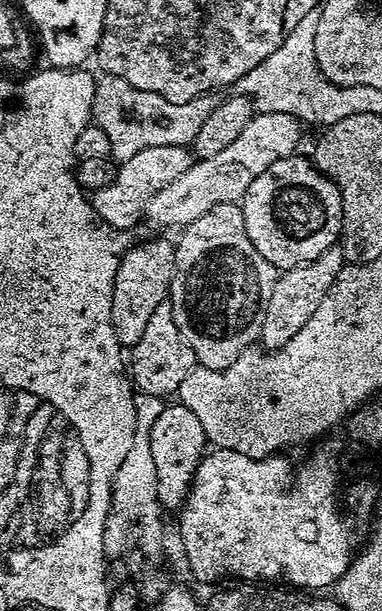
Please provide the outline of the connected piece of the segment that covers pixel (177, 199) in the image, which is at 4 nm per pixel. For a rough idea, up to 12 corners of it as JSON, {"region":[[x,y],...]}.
{"region":[[256,113],[226,151],[193,160],[146,203],[175,230],[239,202],[297,152],[301,122]]}

